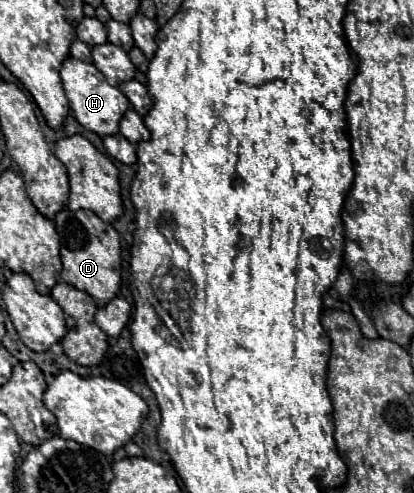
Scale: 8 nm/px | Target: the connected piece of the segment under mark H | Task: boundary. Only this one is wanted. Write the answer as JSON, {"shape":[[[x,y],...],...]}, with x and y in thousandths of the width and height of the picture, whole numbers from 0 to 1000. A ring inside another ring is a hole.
{"shape":[[[164,118],[145,142],[150,174],[159,187],[159,199],[169,207],[169,219],[184,235],[184,243],[208,260],[232,268],[237,276],[266,276],[285,268],[285,252],[295,231],[314,219],[309,199],[295,191],[290,178],[275,178],[256,166],[246,146],[227,130],[208,130],[184,118]]]}

